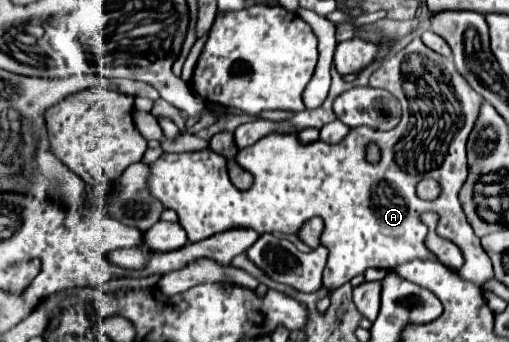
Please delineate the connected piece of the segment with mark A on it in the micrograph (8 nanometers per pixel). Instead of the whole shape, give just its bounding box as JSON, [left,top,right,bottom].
[151,39,493,289]

